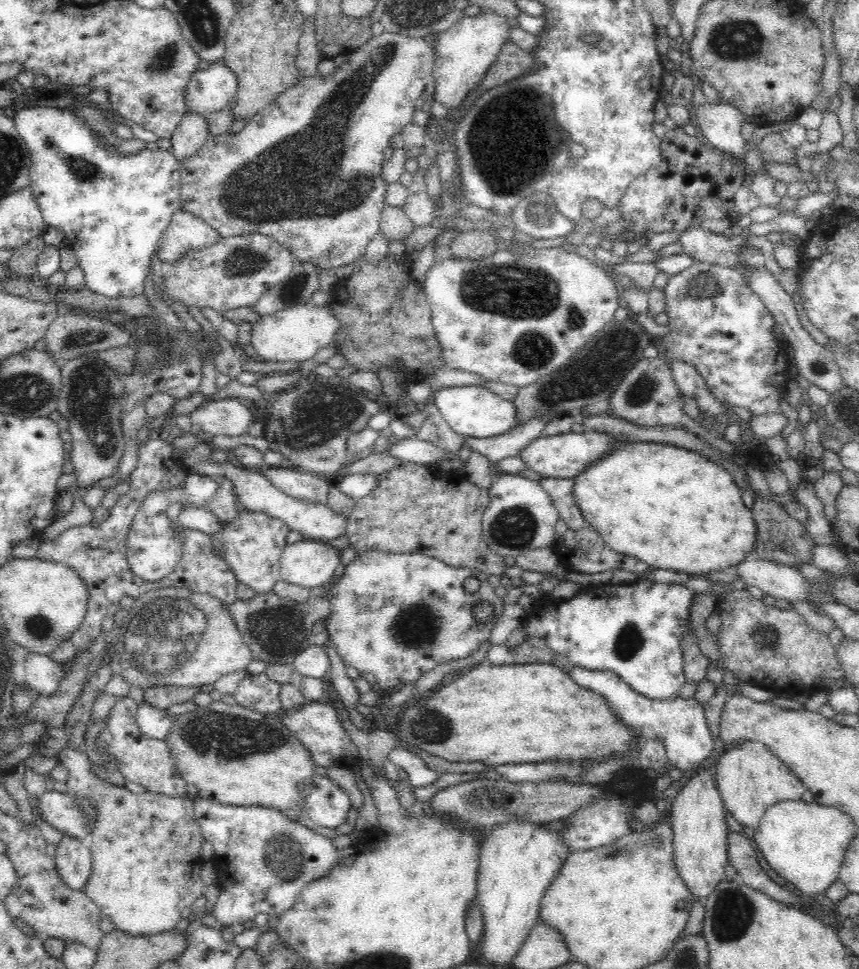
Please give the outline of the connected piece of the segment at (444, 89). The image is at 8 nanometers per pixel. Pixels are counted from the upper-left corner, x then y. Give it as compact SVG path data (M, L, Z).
M480 7L480 12L473 16L461 17L448 30L437 34L433 48L435 61L433 75L435 93L433 98L442 103L446 110L458 110L470 90L480 84L488 66L496 60L500 46L508 42L507 17L496 14L491 8Z

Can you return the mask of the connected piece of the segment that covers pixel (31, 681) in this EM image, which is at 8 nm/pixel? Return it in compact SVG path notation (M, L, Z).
M28 653L25 684L42 696L54 694L65 676L64 666L44 654Z

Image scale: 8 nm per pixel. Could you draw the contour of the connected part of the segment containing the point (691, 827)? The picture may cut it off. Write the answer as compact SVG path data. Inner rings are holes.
M702 770L692 779L684 783L678 789L677 793L669 794L669 809L670 809L670 827L672 827L672 859L674 866L678 872L680 881L684 881L684 885L690 891L692 902L704 902L707 896L716 888L719 882L724 880L724 868L728 863L728 851L726 851L726 832L729 828L724 823L724 801L716 789L716 781L714 781L714 772Z

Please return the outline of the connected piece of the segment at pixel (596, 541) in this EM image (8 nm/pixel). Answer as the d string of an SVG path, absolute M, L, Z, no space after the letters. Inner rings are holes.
M586 526L577 531L568 529L564 536L555 538L550 547L556 553L565 569L577 571L578 573L596 574L597 572L606 572L606 570L612 568L624 568L628 572L634 572L634 574L639 576L638 578L643 578L650 572L650 567L646 563L613 551L592 526Z

